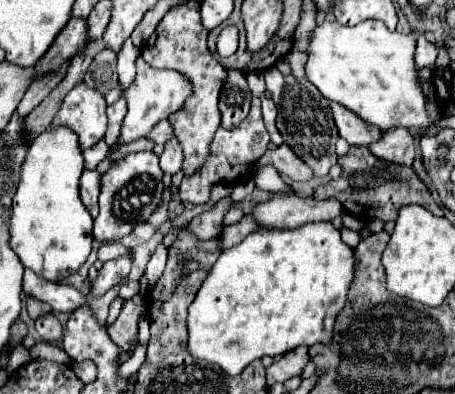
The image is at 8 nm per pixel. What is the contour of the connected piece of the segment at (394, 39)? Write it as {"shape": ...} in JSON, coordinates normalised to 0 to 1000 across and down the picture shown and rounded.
{"shape":[[[710,53],[684,79],[670,190],[714,251],[771,277],[842,332],[864,322],[943,327],[954,307],[934,282],[934,251],[916,216],[912,104],[912,84],[864,84],[833,53],[798,53],[776,69]]]}

